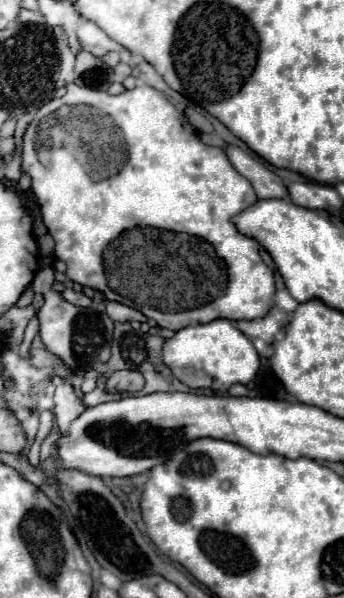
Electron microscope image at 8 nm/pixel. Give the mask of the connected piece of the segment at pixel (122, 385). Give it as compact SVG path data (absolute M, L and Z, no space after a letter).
M131 370L113 372L105 382L105 392L117 394L117 392L123 392L123 390L131 390L131 392L143 390L143 376L139 372L131 372Z

